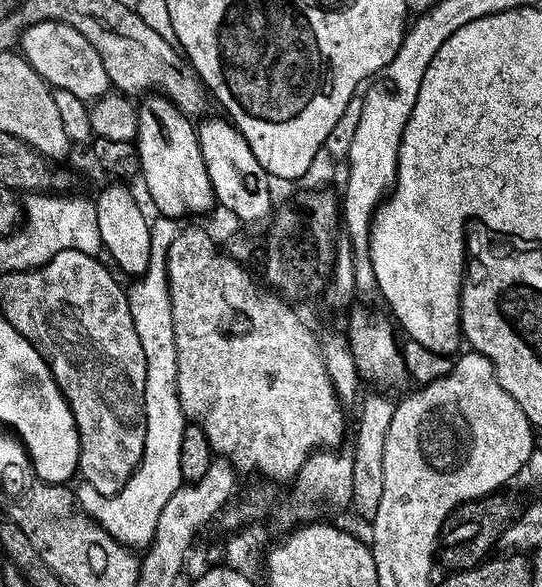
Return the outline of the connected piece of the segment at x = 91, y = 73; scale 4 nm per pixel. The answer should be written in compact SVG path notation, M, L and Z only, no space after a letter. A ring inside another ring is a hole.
M51 19L34 23L22 34L21 54L36 69L36 73L51 88L68 90L85 101L96 101L111 90L110 78L104 69L100 53L76 29L67 23L54 23Z

